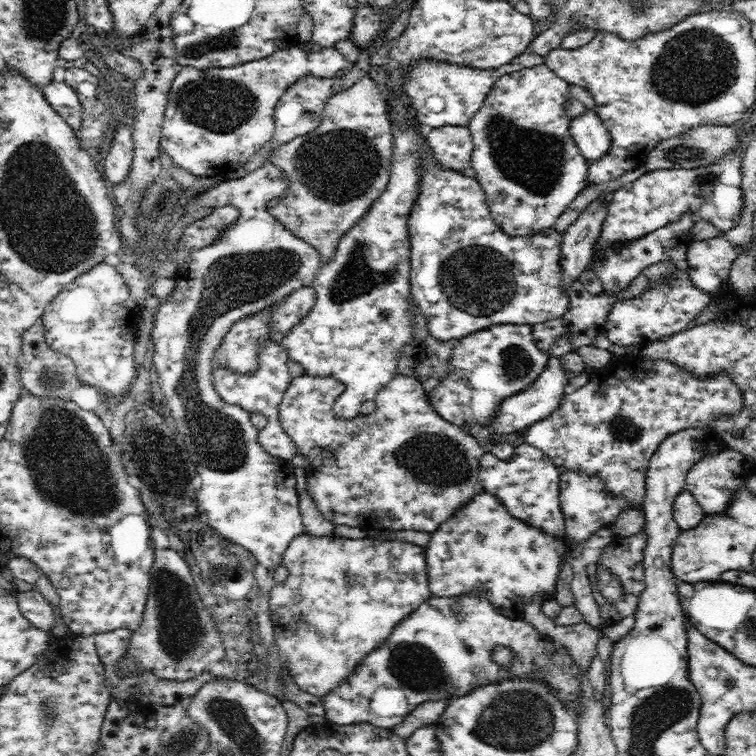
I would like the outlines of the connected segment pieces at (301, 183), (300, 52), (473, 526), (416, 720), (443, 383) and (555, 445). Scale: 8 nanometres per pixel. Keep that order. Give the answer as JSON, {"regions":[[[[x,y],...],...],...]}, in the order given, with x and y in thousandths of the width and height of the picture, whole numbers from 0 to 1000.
{"regions":[[[[488,99],[431,135],[425,167],[360,201],[357,216],[376,226],[381,251],[356,282],[386,310],[423,335],[425,349],[439,345],[455,310],[474,296],[511,251],[519,214],[519,164],[511,134]]],[[[397,54],[390,61],[368,66],[358,74],[319,86],[280,89],[272,93],[259,89],[237,89],[222,123],[212,196],[225,206],[233,220],[251,226],[257,233],[299,234],[303,229],[320,222],[328,210],[360,183],[364,171],[364,140],[389,108],[410,98],[426,103],[440,103],[447,93],[466,90],[466,87],[468,85],[462,85],[442,62],[426,62],[422,69],[405,69]]],[[[635,647],[619,667],[611,668],[597,684],[598,685],[593,685],[590,690],[585,690],[582,698],[570,706],[569,717],[563,722],[566,775],[569,776],[570,788],[582,791],[587,788],[591,791],[606,791],[607,788],[627,788],[627,786],[634,786],[634,788],[639,788],[639,791],[643,788],[647,798],[659,808],[659,812],[667,813],[677,820],[692,819],[693,803],[708,790],[722,787],[724,784],[728,786],[728,791],[731,790],[731,784],[735,783],[735,767],[738,767],[738,759],[741,759],[741,743],[743,743],[743,735],[750,728],[746,712],[734,712],[730,706],[716,704],[712,698],[694,693],[690,688],[680,687],[656,656]]],[[[587,922],[575,927],[563,927],[550,934],[545,942],[540,942],[533,954],[521,959],[519,967],[534,976],[542,976],[553,963],[566,958],[574,959],[583,944],[590,939],[594,925]]],[[[656,429],[644,435],[619,442],[610,448],[601,450],[595,489],[587,500],[582,500],[575,515],[566,521],[569,536],[587,556],[612,565],[615,561],[628,563],[630,569],[646,566],[653,546],[661,534],[694,516],[697,511],[714,497],[726,478],[726,470],[709,458],[705,448],[705,430]]],[[[844,466],[812,470],[802,484],[780,492],[775,511],[754,515],[730,548],[702,561],[693,583],[721,598],[739,622],[746,618],[791,631],[807,655],[825,657],[836,673],[851,675],[857,612],[878,579],[907,566],[946,566],[947,553],[971,550],[981,540],[981,517],[960,493],[921,499],[905,485],[886,478],[857,475]]]]}

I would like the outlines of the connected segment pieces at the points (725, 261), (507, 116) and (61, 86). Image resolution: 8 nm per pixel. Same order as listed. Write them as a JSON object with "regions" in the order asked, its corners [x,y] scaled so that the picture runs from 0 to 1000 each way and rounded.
{"regions":[[[[955,310],[940,316],[918,317],[909,329],[914,372],[938,388],[952,384],[952,378],[964,370],[968,348],[979,336],[979,328],[963,320]]],[[[720,85],[712,87],[704,87],[704,90],[690,91],[680,97],[672,97],[661,101],[661,103],[651,114],[651,119],[644,124],[642,134],[634,143],[634,148],[622,159],[619,165],[623,172],[626,185],[626,200],[623,204],[623,221],[630,226],[628,234],[635,242],[635,246],[642,251],[644,271],[649,287],[655,291],[657,298],[673,312],[706,312],[722,302],[730,302],[738,287],[751,275],[751,270],[767,257],[778,243],[778,221],[779,216],[772,209],[763,194],[763,190],[758,187],[754,165],[755,159],[751,157],[749,149],[749,134],[754,131],[755,111],[743,106],[729,90]]],[[[66,107],[56,122],[63,138],[102,176],[108,167],[108,139],[101,120],[87,107]]]]}

